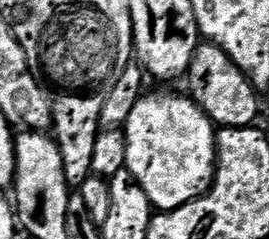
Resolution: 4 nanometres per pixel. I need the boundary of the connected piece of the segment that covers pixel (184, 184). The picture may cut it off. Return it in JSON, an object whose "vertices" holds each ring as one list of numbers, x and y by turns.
{"vertices":[[154,93,151,97,142,97,130,109,124,124,128,159,126,170,144,187,151,206,158,211,169,211,184,207,184,203,201,197,214,182,216,168,216,126,204,115,201,107,189,96,177,97,174,93]]}

